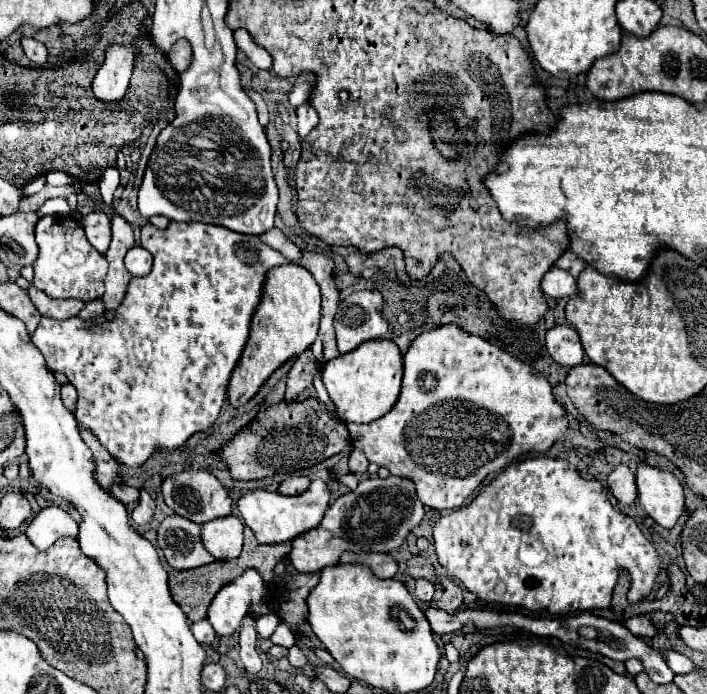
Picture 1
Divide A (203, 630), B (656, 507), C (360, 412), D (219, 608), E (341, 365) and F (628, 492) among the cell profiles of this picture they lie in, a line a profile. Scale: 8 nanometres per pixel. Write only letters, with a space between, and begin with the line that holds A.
A
B
C E
D
F

